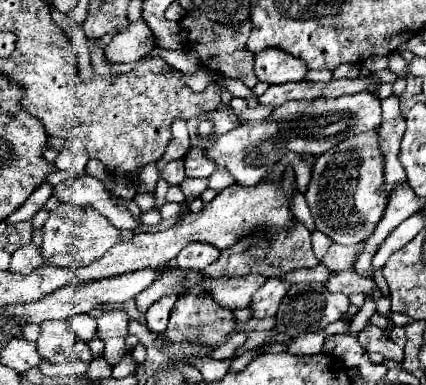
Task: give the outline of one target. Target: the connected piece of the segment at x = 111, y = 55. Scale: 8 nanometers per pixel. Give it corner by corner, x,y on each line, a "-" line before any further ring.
140,17
138,21
130,23
130,27
124,33
118,33
108,47
104,49
104,55
108,61
118,63
136,63
144,55
148,55
156,47
154,35
146,21

